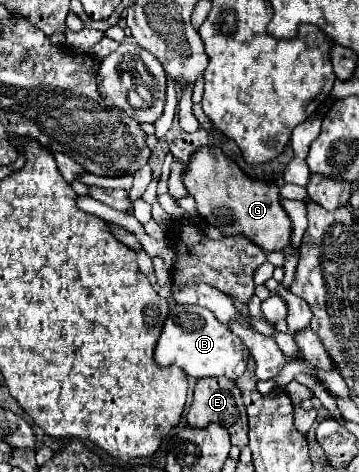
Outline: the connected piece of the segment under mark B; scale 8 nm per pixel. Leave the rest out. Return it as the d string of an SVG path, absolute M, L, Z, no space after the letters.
M170 303L170 313L164 321L162 333L154 347L154 363L158 367L176 365L194 379L204 377L238 379L246 371L248 355L250 353L246 351L246 345L236 335L230 335L228 327L220 323L212 311L200 305L178 305L178 303Z

